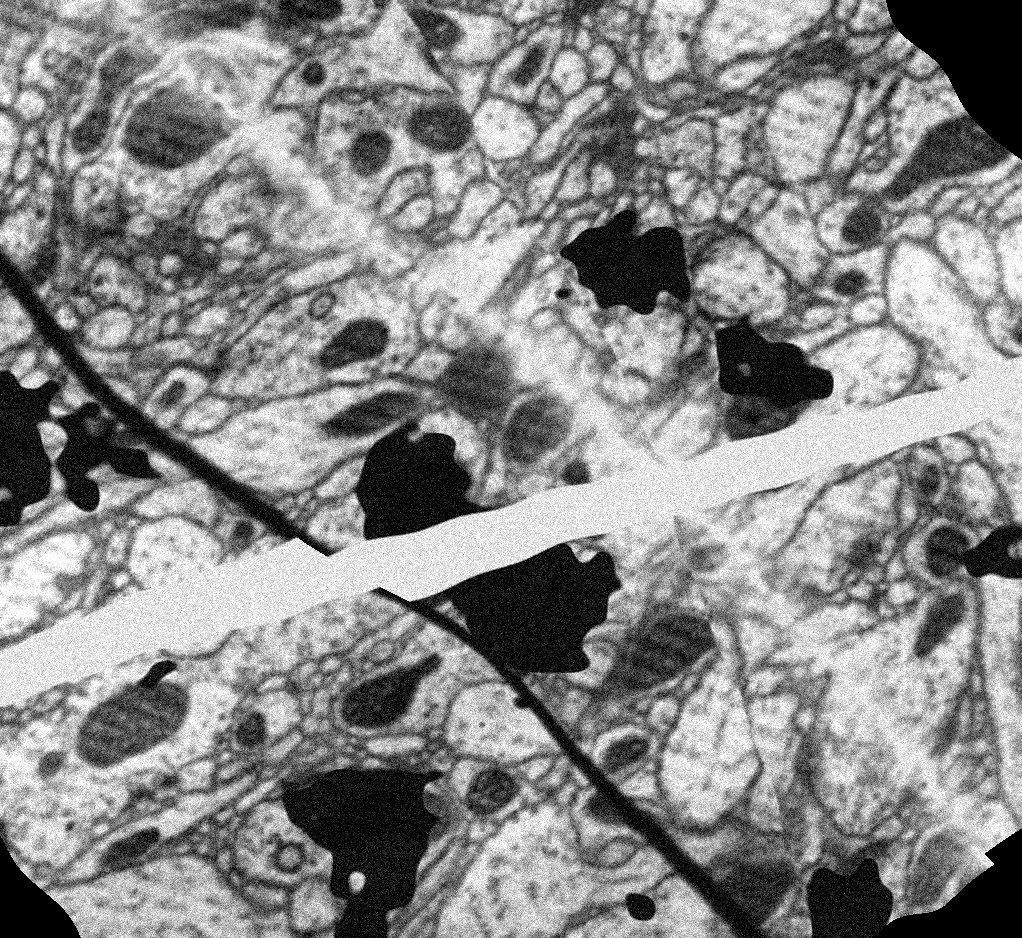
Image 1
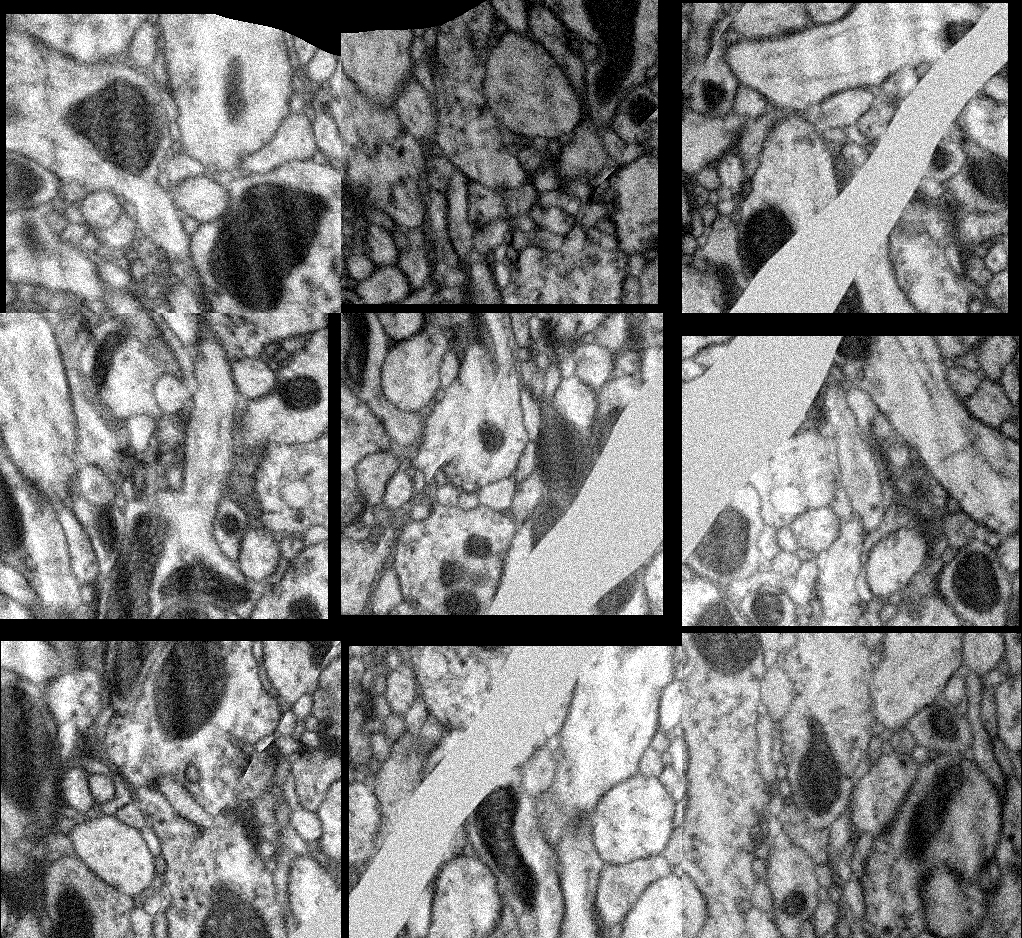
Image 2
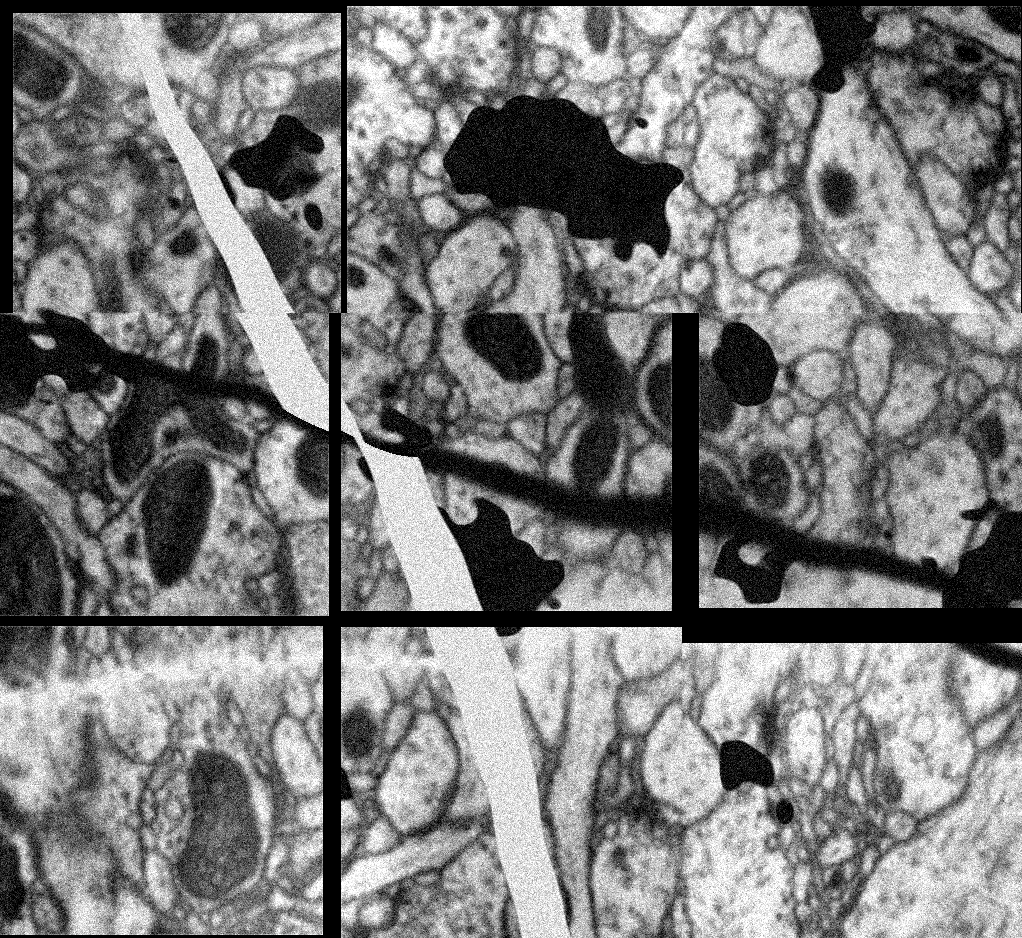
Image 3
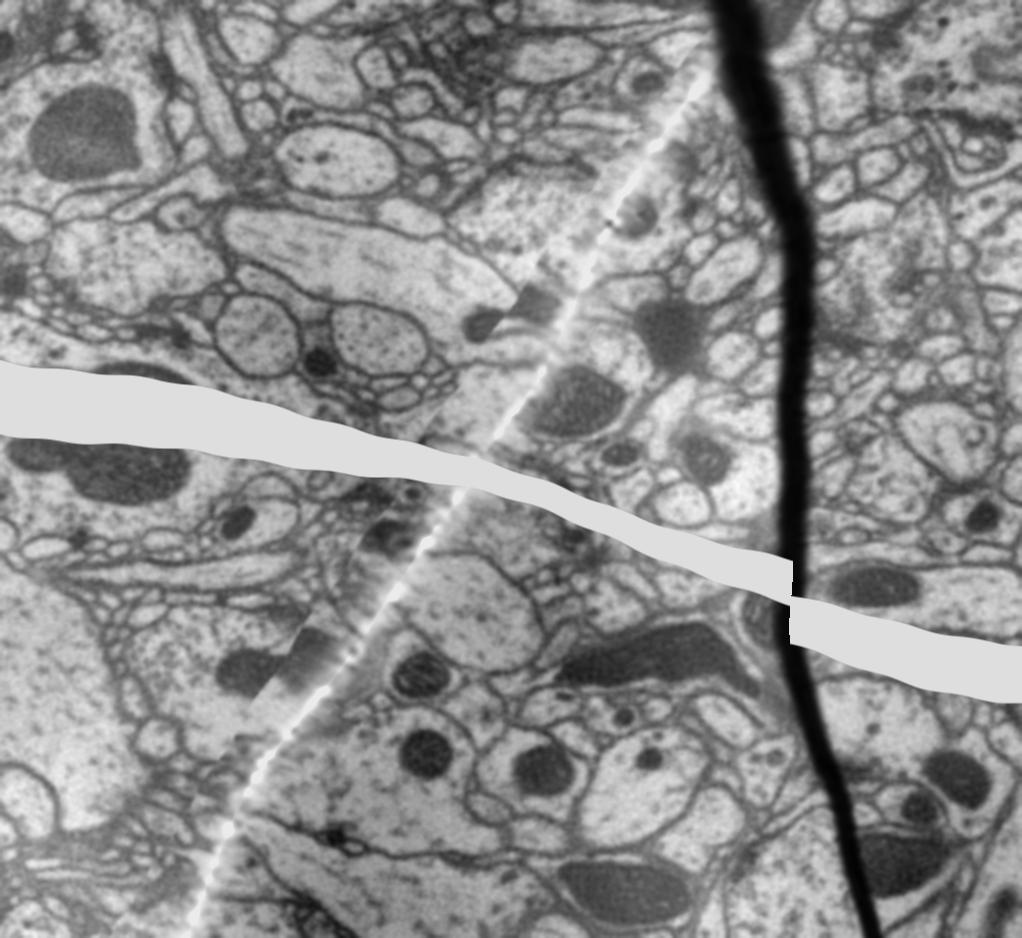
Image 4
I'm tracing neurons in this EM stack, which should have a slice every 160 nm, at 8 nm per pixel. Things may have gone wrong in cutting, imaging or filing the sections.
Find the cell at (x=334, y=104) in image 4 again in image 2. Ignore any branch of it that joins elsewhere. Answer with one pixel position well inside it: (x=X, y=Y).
(x=400, y=783)

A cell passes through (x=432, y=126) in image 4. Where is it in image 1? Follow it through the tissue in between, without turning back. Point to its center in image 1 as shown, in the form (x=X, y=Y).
(x=212, y=319)

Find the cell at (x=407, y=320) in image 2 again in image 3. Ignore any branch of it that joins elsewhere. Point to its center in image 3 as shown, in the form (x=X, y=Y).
(x=437, y=212)

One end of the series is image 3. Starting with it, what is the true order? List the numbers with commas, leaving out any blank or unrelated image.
3, 2, 1, 4

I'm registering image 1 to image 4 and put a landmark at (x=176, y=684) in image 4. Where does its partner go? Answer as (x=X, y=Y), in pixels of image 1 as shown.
(x=287, y=881)

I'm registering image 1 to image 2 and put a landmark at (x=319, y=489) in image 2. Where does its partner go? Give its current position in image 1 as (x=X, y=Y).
(x=381, y=135)

